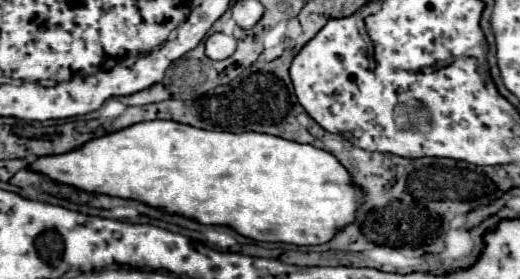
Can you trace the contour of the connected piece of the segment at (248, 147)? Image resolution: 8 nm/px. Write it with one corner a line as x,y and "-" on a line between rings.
172,120
132,124
112,134
88,140
84,146
66,154
40,156
28,168
54,182
68,184
84,192
138,200
152,208
198,220
200,224
228,226
258,242
286,242
296,246
328,242
336,230
354,220
358,206
356,196
360,194
360,190
350,184
350,176
344,166
330,152
316,146
258,132
206,132

